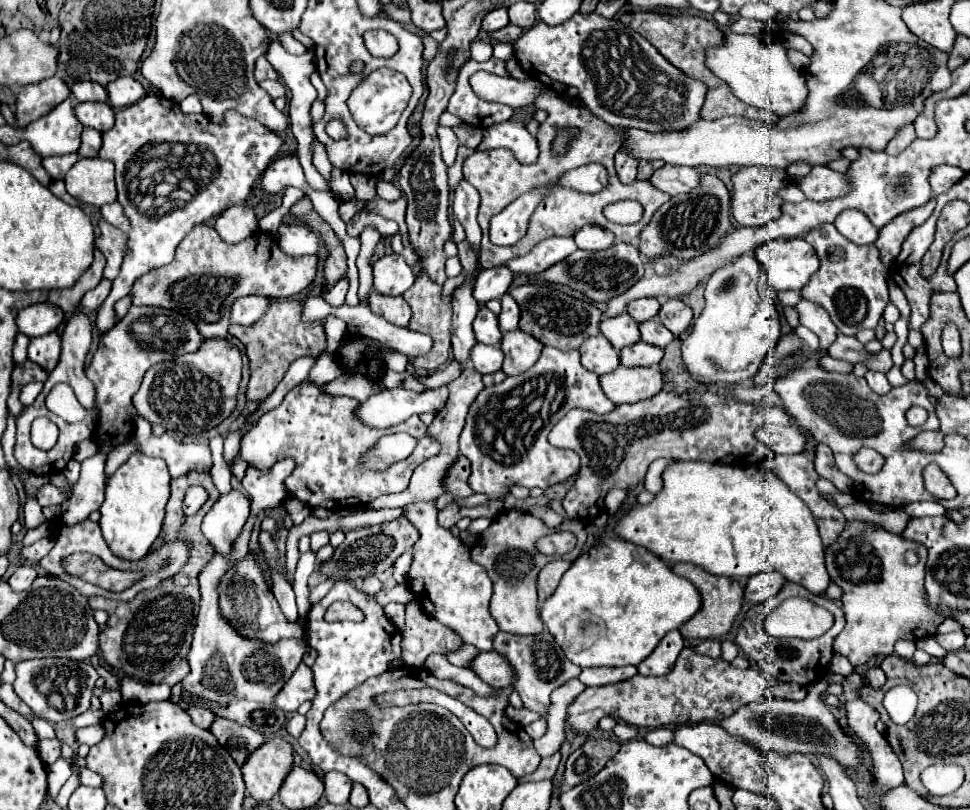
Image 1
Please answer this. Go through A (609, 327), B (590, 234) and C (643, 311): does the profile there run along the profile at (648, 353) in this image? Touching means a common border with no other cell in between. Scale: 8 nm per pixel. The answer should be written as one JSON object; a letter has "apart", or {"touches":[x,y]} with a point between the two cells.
{"A":{"touches":[629,344]},"B":"apart","C":"apart"}

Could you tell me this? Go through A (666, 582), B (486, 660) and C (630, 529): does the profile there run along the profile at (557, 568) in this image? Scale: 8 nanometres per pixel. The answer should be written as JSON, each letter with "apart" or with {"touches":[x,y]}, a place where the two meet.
{"A":{"touches":[557,585]},"B":"apart","C":"apart"}

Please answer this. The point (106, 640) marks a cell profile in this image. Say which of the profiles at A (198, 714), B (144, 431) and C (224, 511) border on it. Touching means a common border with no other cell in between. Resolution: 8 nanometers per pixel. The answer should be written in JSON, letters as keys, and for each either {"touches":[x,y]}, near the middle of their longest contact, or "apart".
{"A":"apart","B":{"touches":[190,471]},"C":{"touches":[201,523]}}

